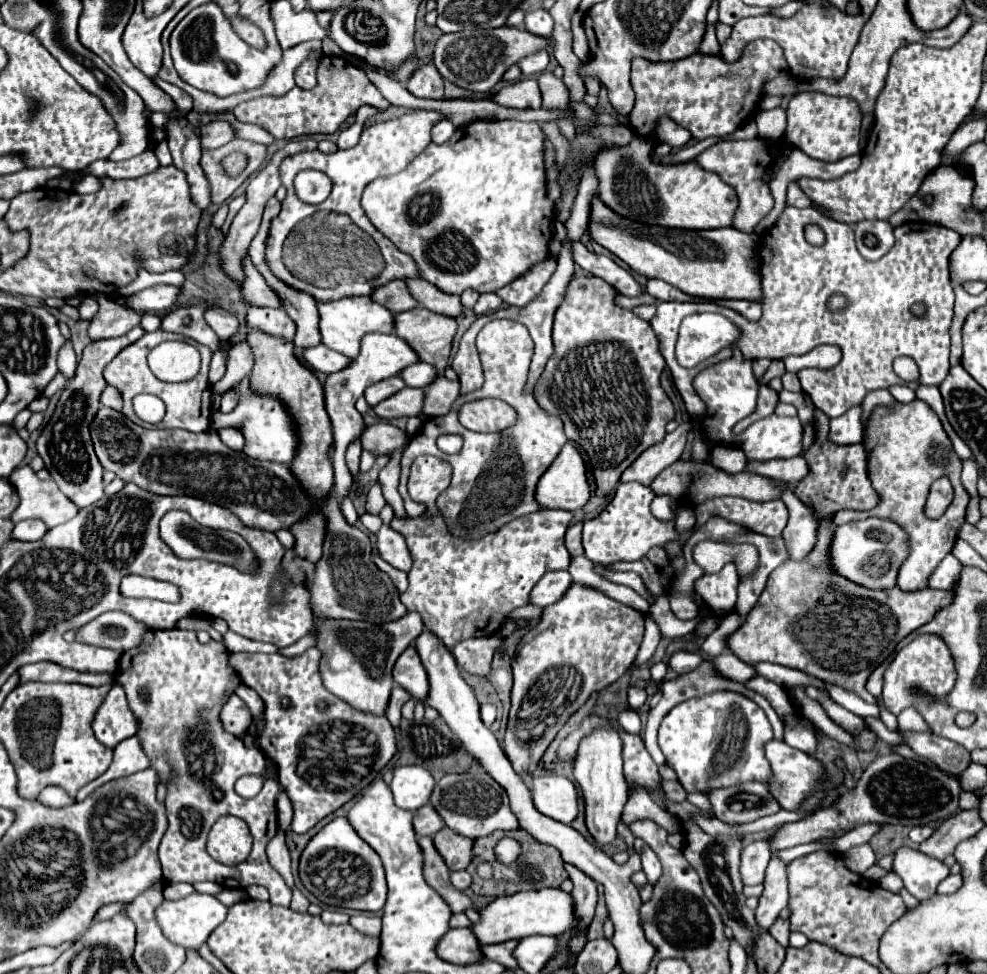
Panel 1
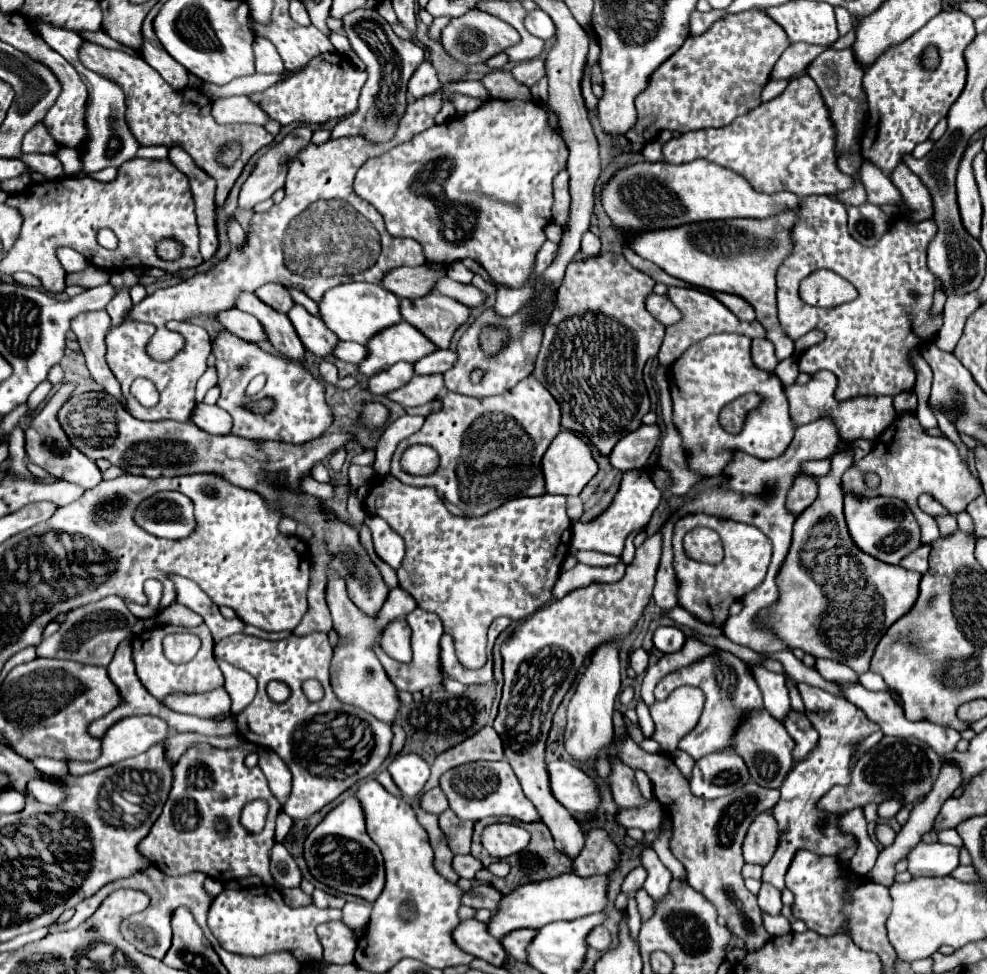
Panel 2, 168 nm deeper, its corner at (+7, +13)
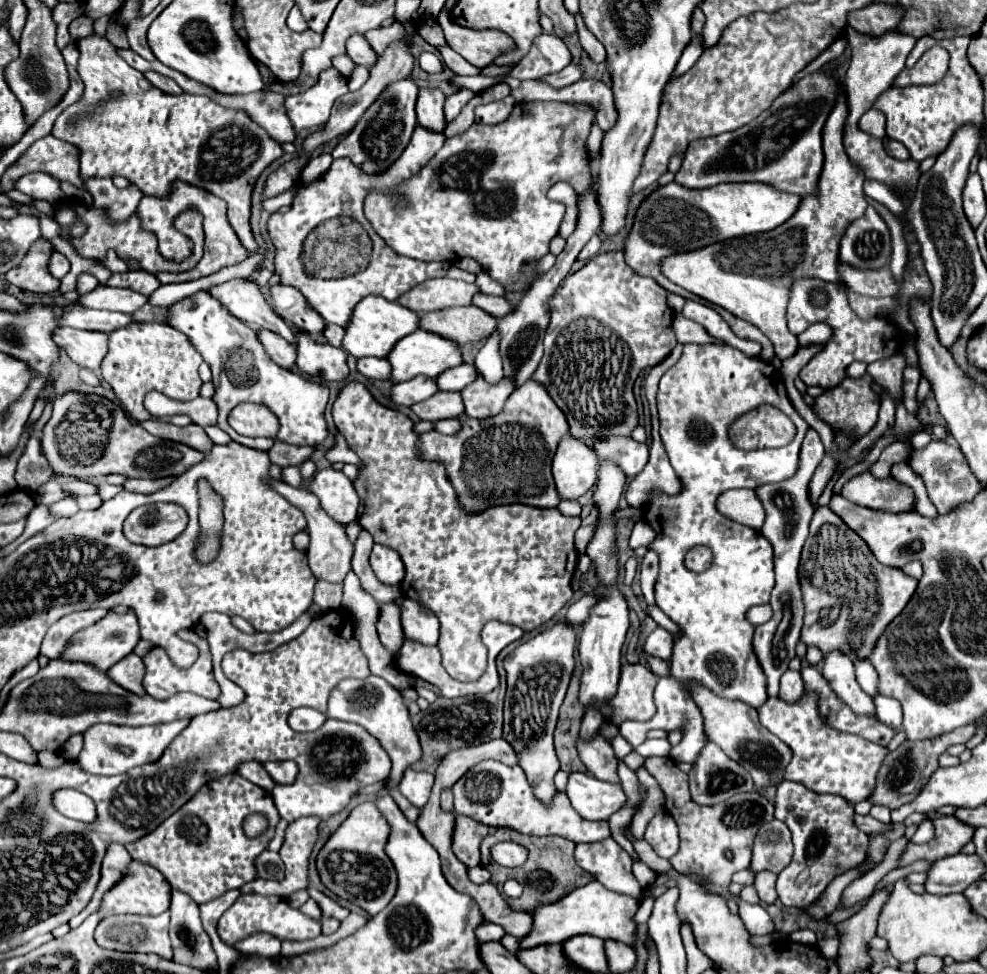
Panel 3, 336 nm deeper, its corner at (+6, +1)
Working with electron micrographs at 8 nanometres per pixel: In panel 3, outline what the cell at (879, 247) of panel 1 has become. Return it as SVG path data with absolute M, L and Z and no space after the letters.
M867 207L865 215L845 229L839 257L861 269L879 269L889 261L891 235L873 207Z

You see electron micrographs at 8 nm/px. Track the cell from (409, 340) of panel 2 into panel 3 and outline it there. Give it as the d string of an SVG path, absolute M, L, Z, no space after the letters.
M413 331L409 337L403 337L401 341L397 341L397 345L391 349L391 353L387 355L389 363L391 363L391 381L399 383L417 375L425 375L425 377L437 377L439 373L461 365L461 351L455 343L441 339L439 335L433 335L429 331Z

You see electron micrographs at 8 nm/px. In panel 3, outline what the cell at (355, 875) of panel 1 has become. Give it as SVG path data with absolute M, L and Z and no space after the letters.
M365 801L349 813L349 817L327 839L327 843L317 855L317 873L321 877L321 883L341 899L359 905L369 915L377 915L381 909L385 909L397 889L397 875L393 863L383 851L387 835L389 825L385 817L379 813L375 803Z

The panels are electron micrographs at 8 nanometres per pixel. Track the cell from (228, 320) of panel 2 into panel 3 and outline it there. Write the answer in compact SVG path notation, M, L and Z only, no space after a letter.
M261 329L257 333L265 353L281 367L289 369L293 363L295 363L295 357L297 357L297 351L295 351L295 345L289 345L283 337L277 337L277 333L269 331L269 329Z

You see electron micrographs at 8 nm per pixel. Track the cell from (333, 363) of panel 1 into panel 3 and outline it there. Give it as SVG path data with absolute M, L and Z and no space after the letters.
M361 357L357 359L357 371L369 379L389 379L391 365L387 359L379 357Z

